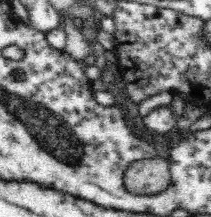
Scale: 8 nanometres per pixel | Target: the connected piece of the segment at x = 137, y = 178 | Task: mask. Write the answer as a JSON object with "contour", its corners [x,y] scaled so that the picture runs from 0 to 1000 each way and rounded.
{"contour":[[[749,724],[626,751],[583,816],[597,880],[635,899],[749,899],[787,880],[806,843],[801,751]]]}

